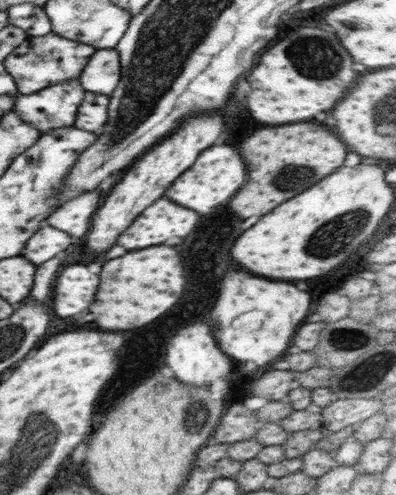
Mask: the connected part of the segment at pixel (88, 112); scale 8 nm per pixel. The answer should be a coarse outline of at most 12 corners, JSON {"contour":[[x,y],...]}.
{"contour":[[87,91],[75,127],[103,133],[107,95]]}

